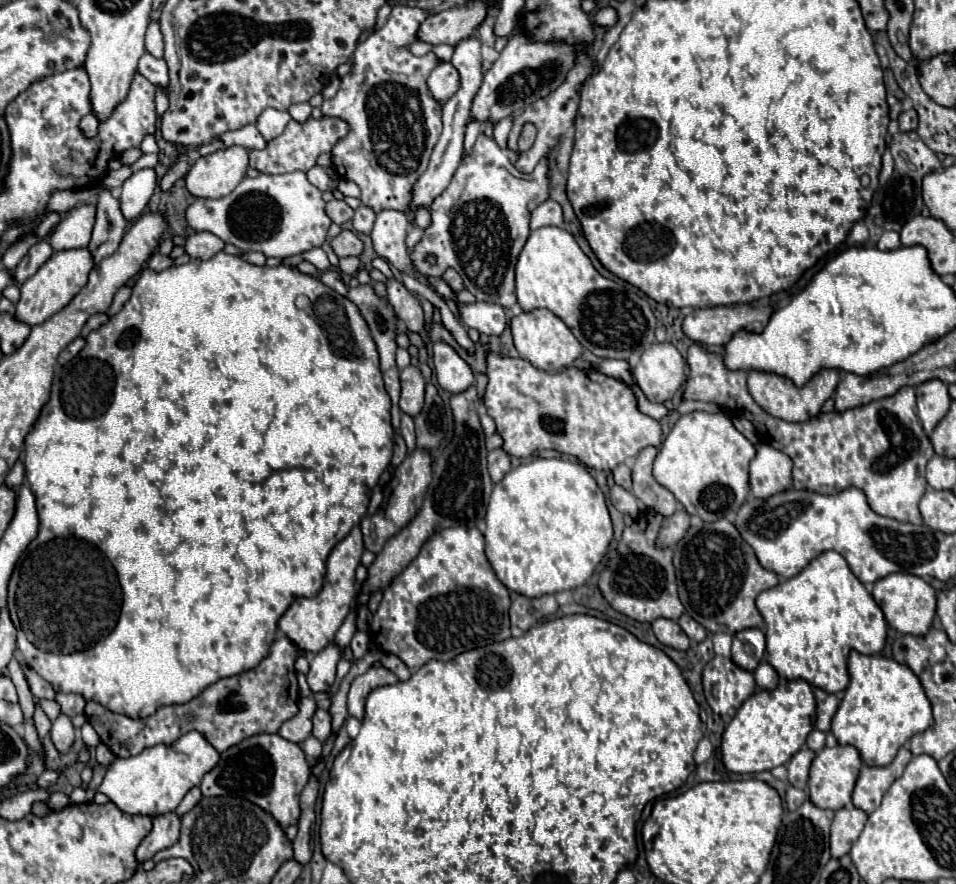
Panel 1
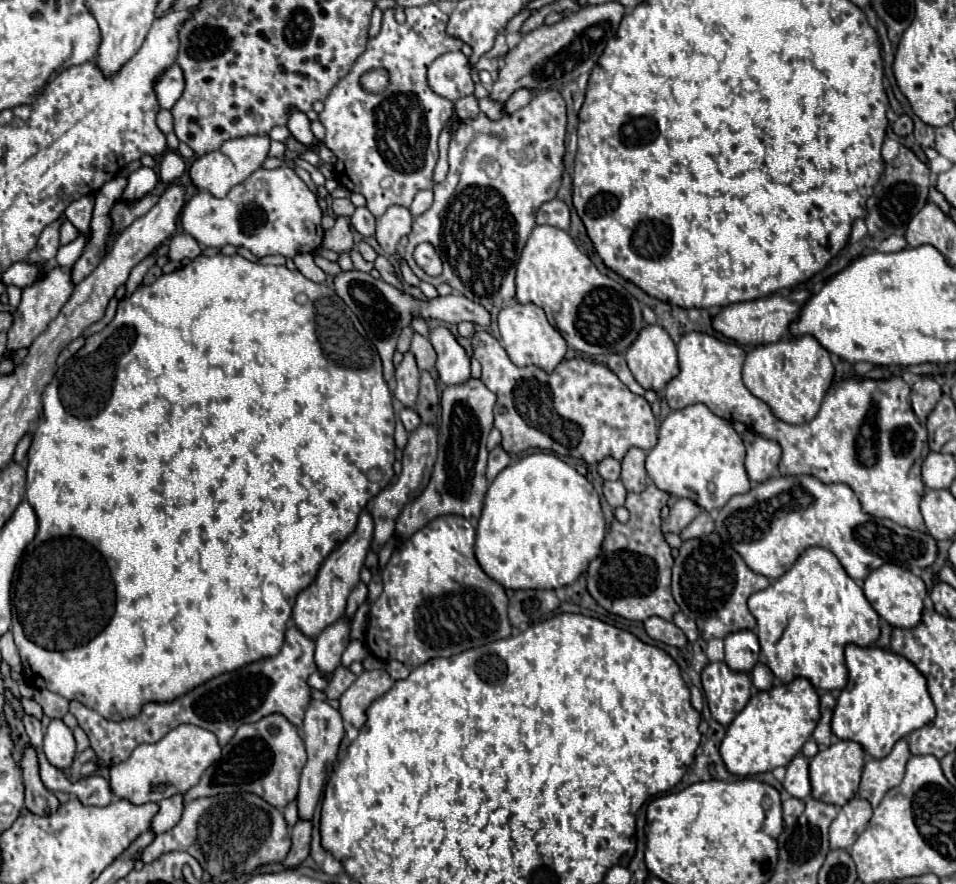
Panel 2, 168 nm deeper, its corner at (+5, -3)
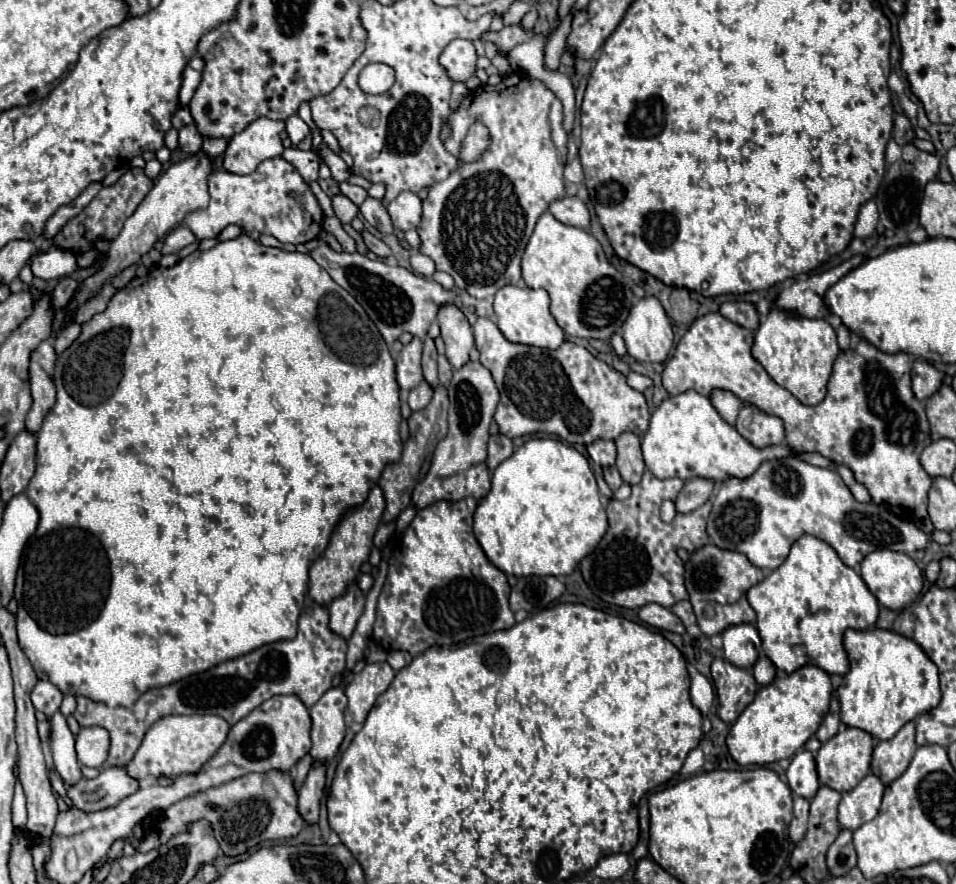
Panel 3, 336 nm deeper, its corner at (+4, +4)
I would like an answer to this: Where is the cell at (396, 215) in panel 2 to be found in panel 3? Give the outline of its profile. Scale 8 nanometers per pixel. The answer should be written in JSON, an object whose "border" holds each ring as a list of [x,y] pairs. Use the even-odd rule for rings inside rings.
{"border":[[[402,192],[388,204],[390,218],[396,230],[412,230],[418,228],[422,220],[422,200],[414,192]]]}

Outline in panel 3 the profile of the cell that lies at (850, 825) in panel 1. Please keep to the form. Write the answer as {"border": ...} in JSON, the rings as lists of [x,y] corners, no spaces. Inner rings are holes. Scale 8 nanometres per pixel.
{"border":[[[868,774],[856,788],[844,792],[838,808],[840,826],[856,830],[864,822],[870,822],[878,814],[884,788],[886,786],[876,774]]]}

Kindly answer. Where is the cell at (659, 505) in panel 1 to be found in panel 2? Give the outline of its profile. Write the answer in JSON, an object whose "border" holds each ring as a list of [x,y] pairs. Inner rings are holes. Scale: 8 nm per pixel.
{"border":[[[629,449],[625,459],[621,461],[623,471],[621,471],[621,483],[625,485],[627,491],[631,493],[641,493],[647,487],[647,471],[645,471],[645,459],[647,453],[643,449]]]}

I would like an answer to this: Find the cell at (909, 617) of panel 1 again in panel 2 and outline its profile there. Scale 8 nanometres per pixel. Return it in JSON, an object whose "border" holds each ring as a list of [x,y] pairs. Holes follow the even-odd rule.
{"border":[[[881,565],[879,569],[871,571],[863,585],[865,597],[871,603],[871,607],[893,627],[917,627],[921,623],[923,615],[923,599],[927,597],[925,583],[915,577],[911,571],[901,569],[897,565]]]}

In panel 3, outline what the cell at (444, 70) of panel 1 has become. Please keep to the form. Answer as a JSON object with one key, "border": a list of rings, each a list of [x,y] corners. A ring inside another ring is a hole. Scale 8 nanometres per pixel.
{"border":[[[452,40],[440,56],[440,64],[450,72],[452,80],[466,82],[476,72],[476,48],[472,40]]]}

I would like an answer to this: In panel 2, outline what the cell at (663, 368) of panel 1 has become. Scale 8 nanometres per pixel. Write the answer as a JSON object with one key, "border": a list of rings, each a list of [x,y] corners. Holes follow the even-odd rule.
{"border":[[[659,325],[643,327],[625,359],[635,381],[643,389],[661,391],[679,373],[677,347]]]}

